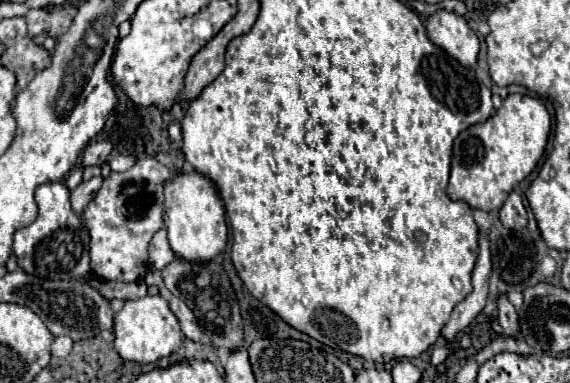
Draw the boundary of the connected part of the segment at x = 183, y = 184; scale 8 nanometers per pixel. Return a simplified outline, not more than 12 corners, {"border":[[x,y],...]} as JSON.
{"border":[[178,171],[164,183],[176,255],[210,261],[228,241],[214,181]]}

